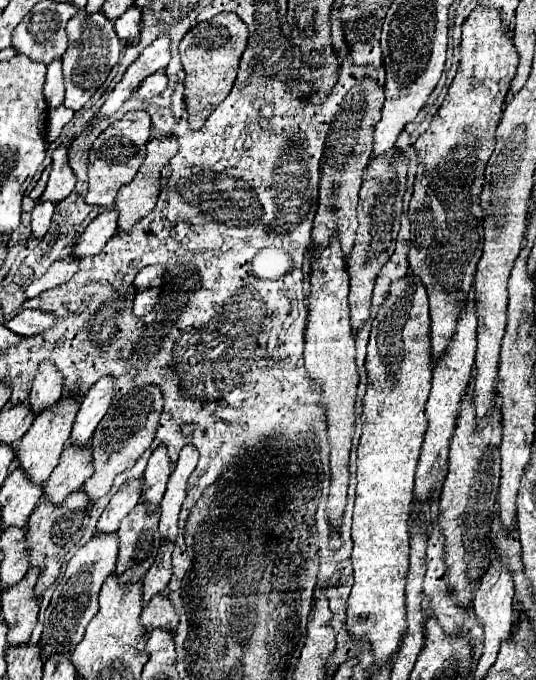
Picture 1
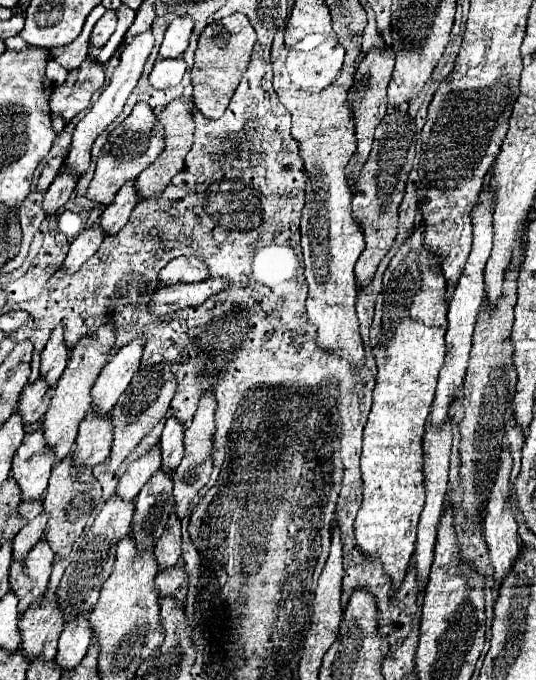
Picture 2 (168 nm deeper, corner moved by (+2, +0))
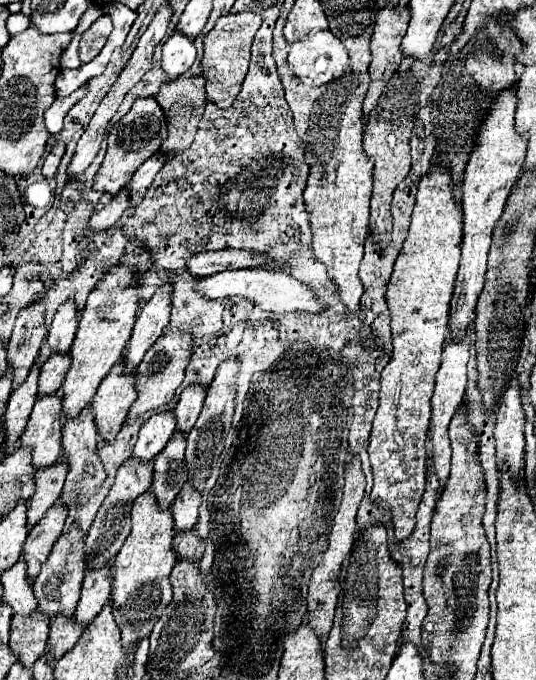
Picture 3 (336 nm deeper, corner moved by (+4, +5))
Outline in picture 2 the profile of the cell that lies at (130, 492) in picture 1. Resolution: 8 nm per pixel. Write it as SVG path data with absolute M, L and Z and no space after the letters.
M154 446L148 454L138 458L128 466L128 470L122 474L118 488L116 488L116 498L120 500L134 500L142 486L154 476L158 470L158 446Z

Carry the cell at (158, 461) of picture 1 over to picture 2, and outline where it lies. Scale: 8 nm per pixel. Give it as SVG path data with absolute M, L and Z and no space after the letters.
M168 418L162 430L160 444L158 444L162 450L162 470L166 474L172 474L184 456L182 434L184 434L184 426L176 418Z

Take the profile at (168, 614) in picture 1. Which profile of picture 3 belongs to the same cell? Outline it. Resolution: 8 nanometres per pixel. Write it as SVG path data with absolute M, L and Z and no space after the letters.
M188 529L188 531L180 531L176 537L174 537L174 543L176 543L176 553L178 557L188 557L192 559L194 563L198 563L204 555L204 541L202 537L196 533L196 529Z

